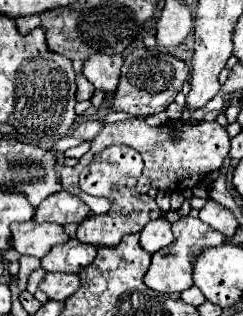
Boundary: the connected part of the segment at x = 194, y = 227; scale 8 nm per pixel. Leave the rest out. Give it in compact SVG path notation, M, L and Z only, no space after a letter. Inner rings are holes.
M186 216L182 220L178 220L174 226L172 226L172 232L174 232L174 242L156 252L152 256L152 264L144 276L144 282L156 290L156 292L162 292L162 294L172 294L172 292L182 292L186 288L190 288L194 284L192 280L192 264L196 260L196 256L200 252L204 252L206 248L212 248L212 246L220 246L224 244L224 234L220 234L218 230L214 230L212 226L204 224L200 218L192 218L192 216Z

